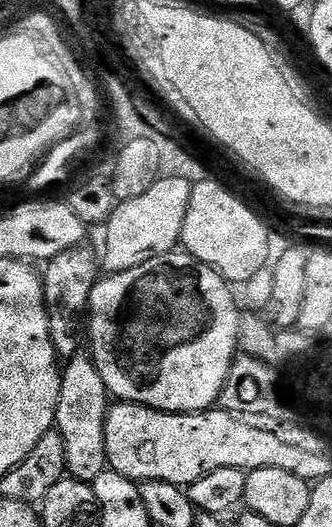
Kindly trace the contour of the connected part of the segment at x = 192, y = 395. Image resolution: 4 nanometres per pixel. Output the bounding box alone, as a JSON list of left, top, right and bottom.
[88,252,243,414]

